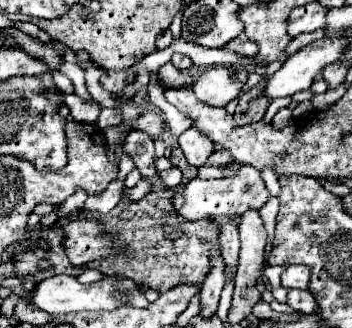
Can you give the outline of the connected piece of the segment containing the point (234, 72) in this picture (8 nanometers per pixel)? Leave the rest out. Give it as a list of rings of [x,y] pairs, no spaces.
[[[210,67],[192,87],[196,97],[212,107],[226,107],[244,91],[248,71],[242,67]]]

